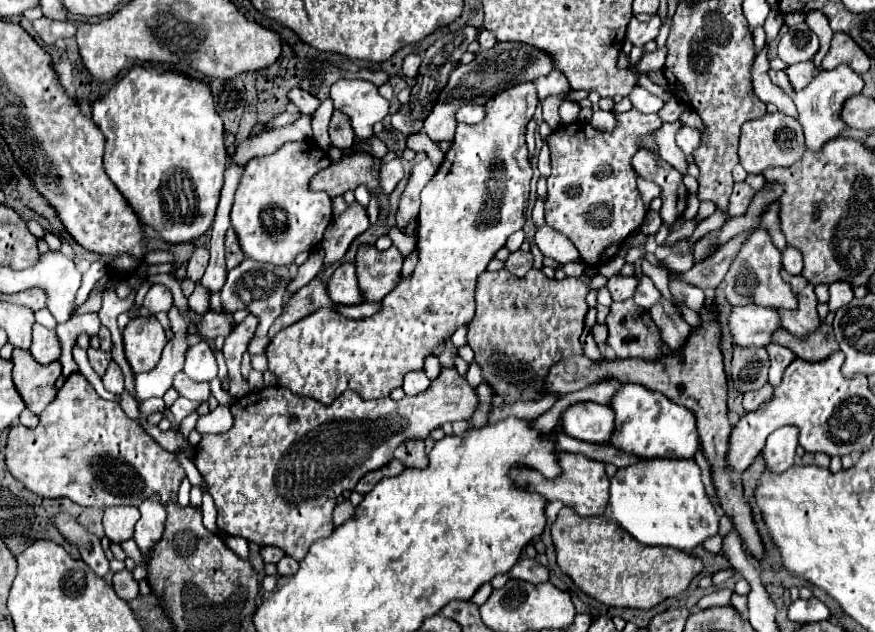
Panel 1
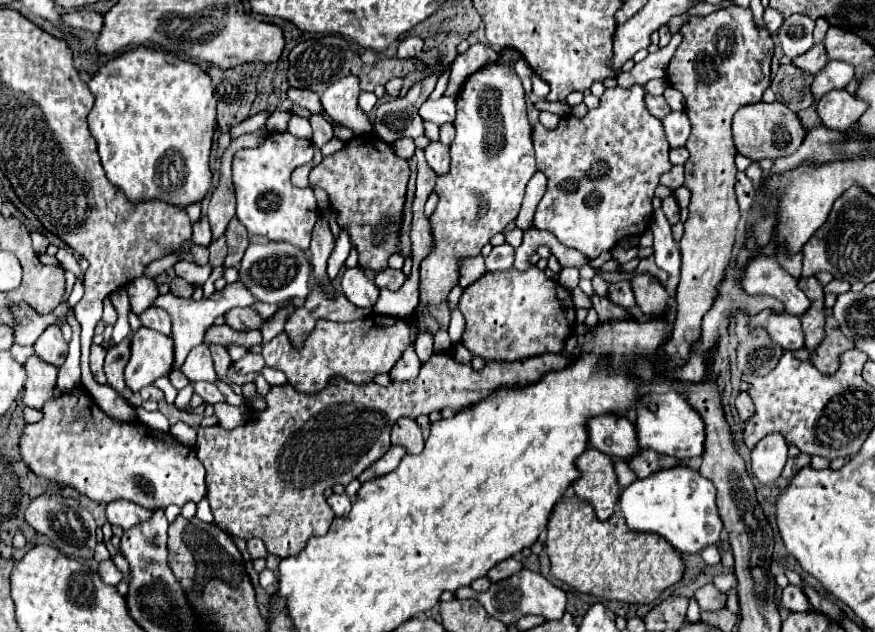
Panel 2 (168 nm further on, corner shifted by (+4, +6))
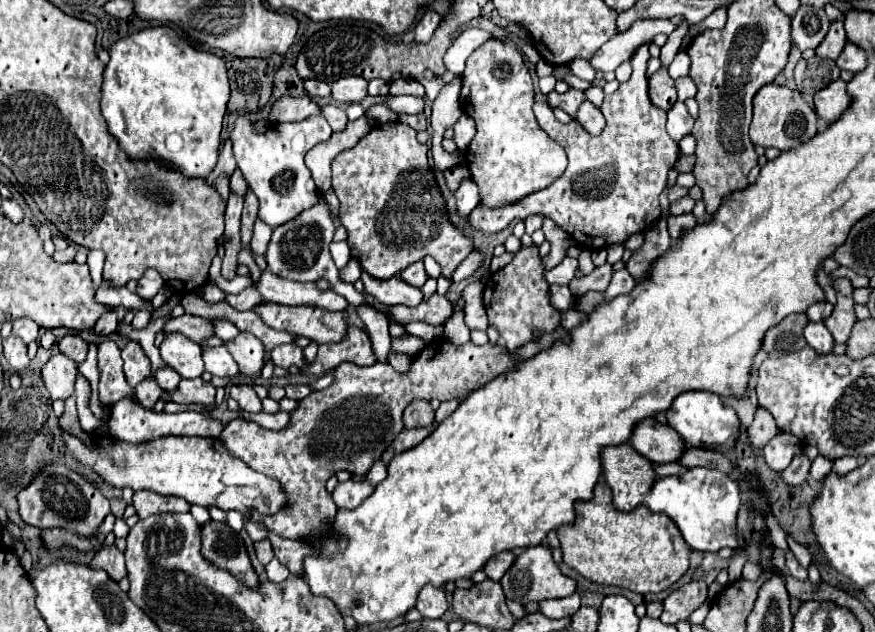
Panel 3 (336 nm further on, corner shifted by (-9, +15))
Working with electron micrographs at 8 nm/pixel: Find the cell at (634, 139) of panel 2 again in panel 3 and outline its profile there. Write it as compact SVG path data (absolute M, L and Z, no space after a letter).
M643 43L631 57L631 79L621 83L615 93L605 95L603 115L607 125L597 137L589 135L575 121L567 125L559 123L547 103L535 103L533 113L539 127L543 127L569 157L567 171L549 187L523 197L523 201L501 205L499 209L477 205L469 215L471 225L491 235L505 229L513 219L525 219L537 213L553 219L579 245L601 249L611 243L625 243L627 237L655 223L661 215L659 193L667 185L669 169L679 159L679 147L665 131L667 113L655 107L647 95L647 61L649 43Z

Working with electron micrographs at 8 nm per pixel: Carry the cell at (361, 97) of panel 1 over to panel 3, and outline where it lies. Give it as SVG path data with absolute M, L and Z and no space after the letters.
M343 77L331 85L333 99L339 103L359 103L367 95L367 81L363 77Z

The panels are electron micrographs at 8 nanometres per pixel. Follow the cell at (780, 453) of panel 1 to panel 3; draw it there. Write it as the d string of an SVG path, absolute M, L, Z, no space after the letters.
M779 433L775 435L763 449L763 457L765 463L773 469L773 471L781 471L785 469L791 459L801 451L801 443L791 435L791 433Z

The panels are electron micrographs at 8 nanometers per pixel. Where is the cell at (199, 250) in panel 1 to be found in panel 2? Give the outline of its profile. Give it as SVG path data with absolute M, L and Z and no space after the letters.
M200 218L194 228L192 228L192 244L200 244L200 246L208 246L210 244L210 226L206 218Z

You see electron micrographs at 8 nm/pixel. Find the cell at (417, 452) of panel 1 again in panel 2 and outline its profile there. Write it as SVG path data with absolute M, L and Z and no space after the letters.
M400 418L392 428L392 444L404 446L408 454L420 454L424 448L424 438L418 424L412 418Z

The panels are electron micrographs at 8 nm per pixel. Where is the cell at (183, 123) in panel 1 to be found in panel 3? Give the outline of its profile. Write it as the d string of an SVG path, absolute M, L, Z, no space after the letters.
M167 25L149 27L115 41L109 47L109 55L111 61L103 73L101 111L121 149L133 159L153 157L159 163L171 165L171 169L179 169L187 177L207 177L217 163L221 121L229 101L225 61L213 53L193 49Z

